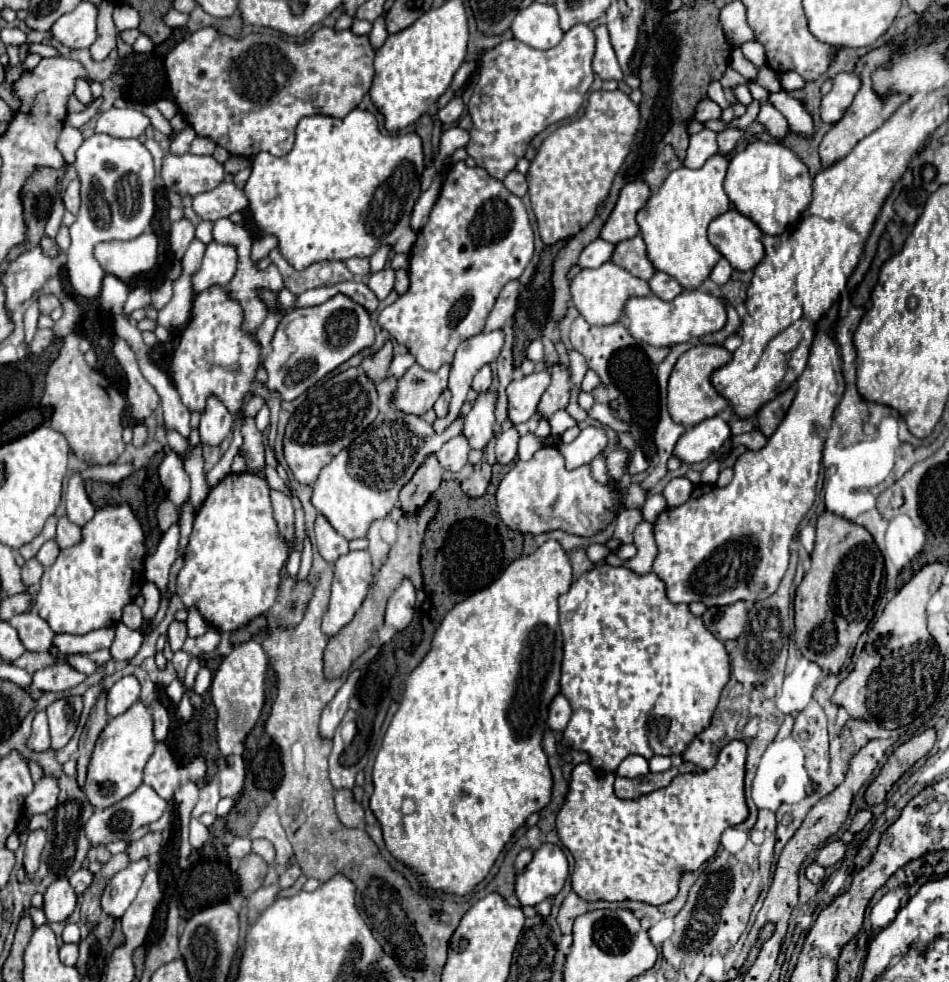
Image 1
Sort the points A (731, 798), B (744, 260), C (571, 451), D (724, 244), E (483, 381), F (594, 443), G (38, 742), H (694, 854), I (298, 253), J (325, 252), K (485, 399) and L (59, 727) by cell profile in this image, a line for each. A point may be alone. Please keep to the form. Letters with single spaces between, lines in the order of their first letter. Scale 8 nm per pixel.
A H
B D
C F
E
G
I J
K
L

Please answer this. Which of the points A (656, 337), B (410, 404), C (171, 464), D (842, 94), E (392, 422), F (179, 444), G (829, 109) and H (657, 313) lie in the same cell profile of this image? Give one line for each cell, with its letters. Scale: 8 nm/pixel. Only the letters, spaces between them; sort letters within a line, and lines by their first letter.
A H
B
C
D G
E
F

